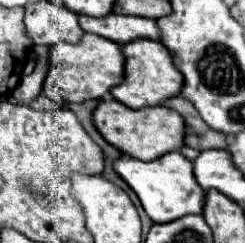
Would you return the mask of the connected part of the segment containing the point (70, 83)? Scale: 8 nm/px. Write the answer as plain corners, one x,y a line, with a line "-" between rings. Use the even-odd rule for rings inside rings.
84,35
80,43
58,43
50,49
50,71
44,81
44,93
54,101
84,103
102,99
112,87
124,81
124,53
118,43
100,35

